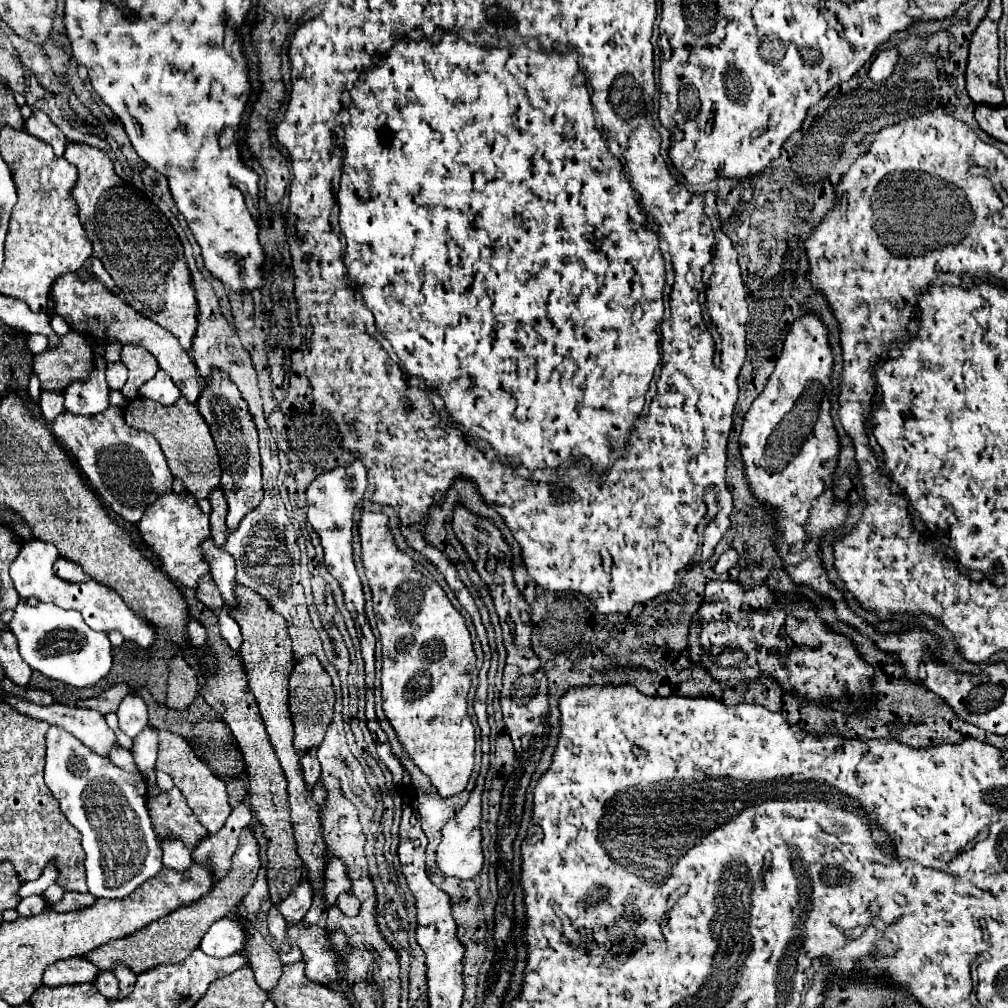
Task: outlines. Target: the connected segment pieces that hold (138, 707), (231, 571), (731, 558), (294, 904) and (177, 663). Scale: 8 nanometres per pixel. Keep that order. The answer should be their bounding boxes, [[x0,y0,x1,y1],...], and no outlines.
[[118,694,148,738],[202,540,236,608],[714,548,738,574],[276,878,314,922],[166,654,198,710]]

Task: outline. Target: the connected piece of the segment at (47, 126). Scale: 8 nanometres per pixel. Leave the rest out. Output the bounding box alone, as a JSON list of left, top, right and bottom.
[26,112,68,158]

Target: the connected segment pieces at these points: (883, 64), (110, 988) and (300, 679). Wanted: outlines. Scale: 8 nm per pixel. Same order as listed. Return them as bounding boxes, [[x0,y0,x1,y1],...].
[[868,46,900,82],[94,972,120,998],[290,656,334,756]]

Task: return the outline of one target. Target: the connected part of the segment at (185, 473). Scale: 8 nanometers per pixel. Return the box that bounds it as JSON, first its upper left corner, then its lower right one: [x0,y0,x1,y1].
[124,396,222,500]

